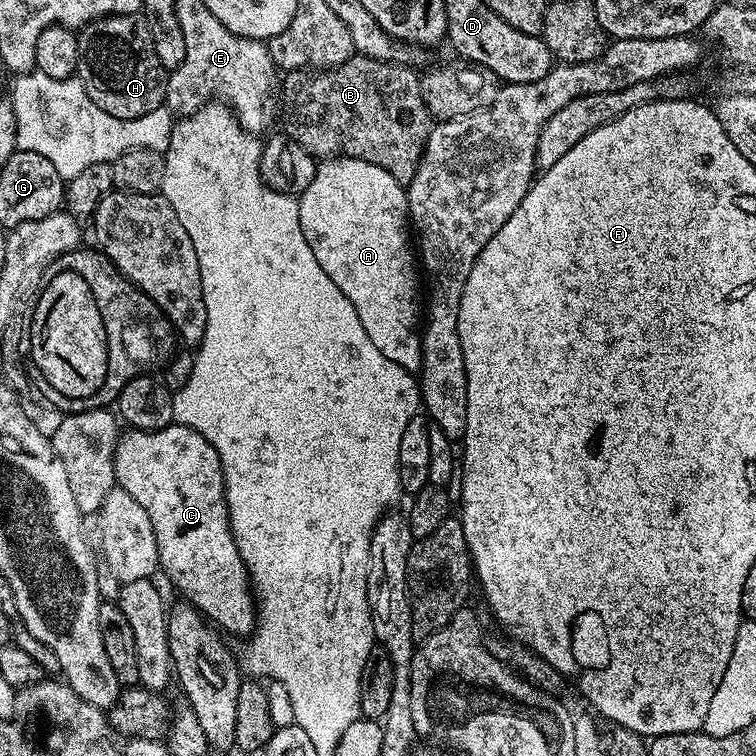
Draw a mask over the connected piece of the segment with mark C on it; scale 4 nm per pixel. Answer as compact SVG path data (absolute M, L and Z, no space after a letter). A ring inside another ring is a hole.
M175 422L167 424L166 427L159 428L153 432L133 427L129 427L124 431L119 433L116 442L116 453L113 458L116 484L122 490L126 490L126 494L130 494L130 498L134 498L134 502L138 502L138 506L142 506L142 510L150 518L150 526L154 526L154 538L158 542L158 558L160 559L159 571L161 573L165 572L168 575L169 582L184 595L181 597L187 603L193 604L209 621L214 622L217 629L223 630L225 633L233 632L236 636L247 637L256 626L256 610L258 605L254 599L244 559L242 558L242 554L238 554L238 546L234 542L232 531L230 530L226 494L224 493L224 475L222 474L222 462L218 458L218 450L214 450L214 446L210 446L210 442L206 442L206 438L202 438L202 434L198 434L194 430L190 430L186 426Z

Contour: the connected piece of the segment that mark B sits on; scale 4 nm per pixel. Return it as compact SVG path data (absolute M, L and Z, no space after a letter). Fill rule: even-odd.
M353 54L336 68L289 72L282 80L283 135L298 142L317 158L349 156L382 166L399 184L407 186L420 165L420 156L434 127L433 117L422 102L420 76L412 73L407 64L394 64L387 60L375 60L369 56Z

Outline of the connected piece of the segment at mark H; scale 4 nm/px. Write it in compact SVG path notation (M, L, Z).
M143 15L105 16L79 29L76 41L80 55L78 78L106 114L133 120L161 108L166 94L166 70L158 62L152 31Z

